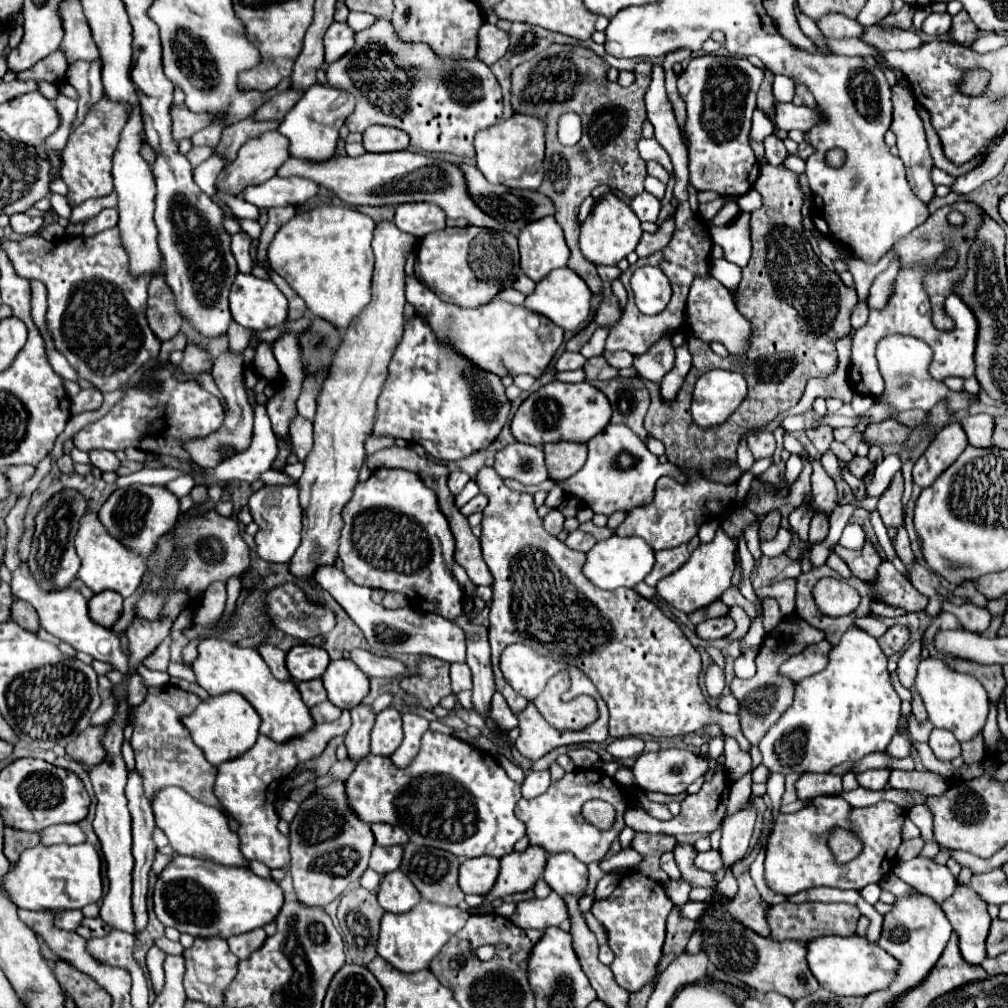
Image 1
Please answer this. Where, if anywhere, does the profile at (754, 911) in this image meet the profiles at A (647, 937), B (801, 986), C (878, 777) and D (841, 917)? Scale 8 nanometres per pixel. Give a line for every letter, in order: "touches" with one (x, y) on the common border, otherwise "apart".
A: apart
B: touches (742, 923)
C: apart
D: touches (766, 921)

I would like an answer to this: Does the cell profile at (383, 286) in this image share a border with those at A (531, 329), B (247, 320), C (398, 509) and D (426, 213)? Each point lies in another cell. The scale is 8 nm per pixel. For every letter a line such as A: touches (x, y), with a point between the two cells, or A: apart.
A: touches (404, 289)
B: apart
C: touches (342, 519)
D: touches (404, 231)

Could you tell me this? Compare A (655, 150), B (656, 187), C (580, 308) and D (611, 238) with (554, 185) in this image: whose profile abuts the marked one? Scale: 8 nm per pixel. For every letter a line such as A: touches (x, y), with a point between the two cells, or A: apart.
A: touches (638, 150)
B: touches (643, 182)
C: touches (580, 277)
D: touches (580, 247)

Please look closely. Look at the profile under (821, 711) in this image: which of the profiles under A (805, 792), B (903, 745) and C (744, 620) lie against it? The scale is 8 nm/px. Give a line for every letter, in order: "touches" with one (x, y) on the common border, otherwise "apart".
A: touches (814, 772)
B: touches (889, 742)
C: apart

